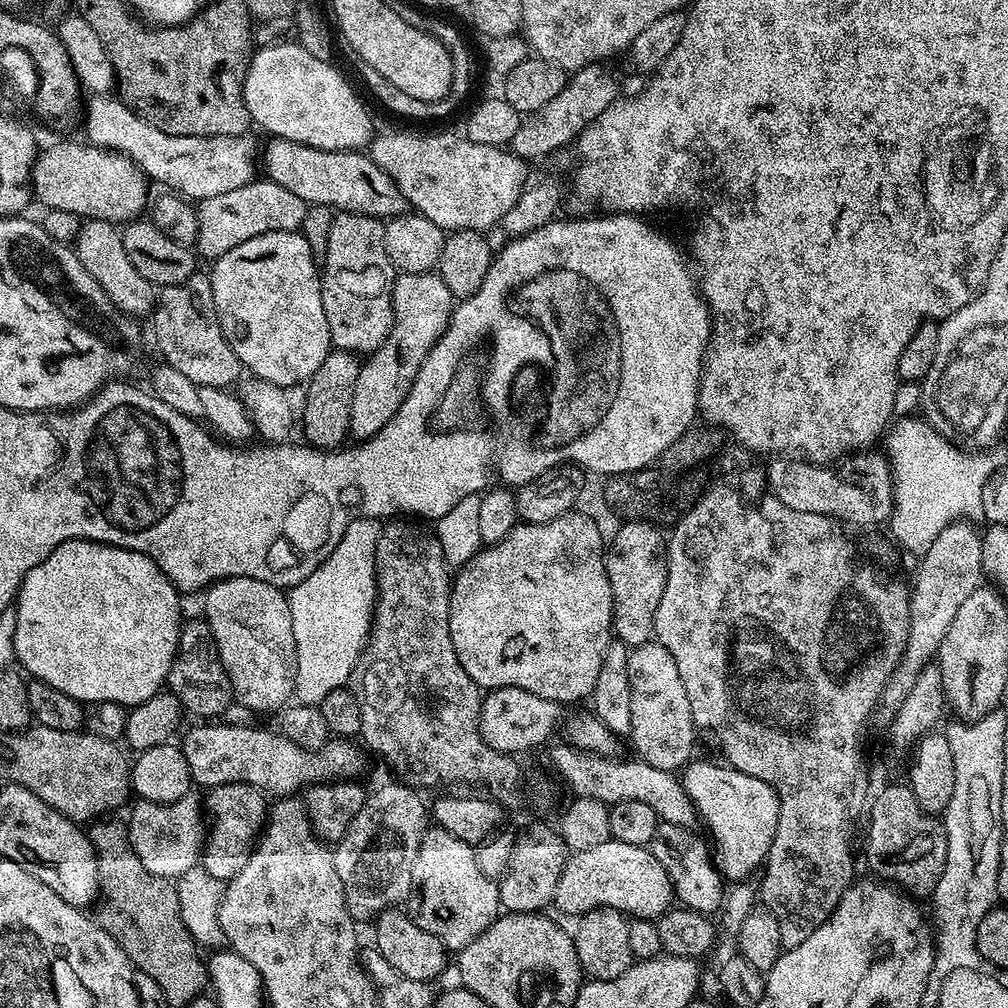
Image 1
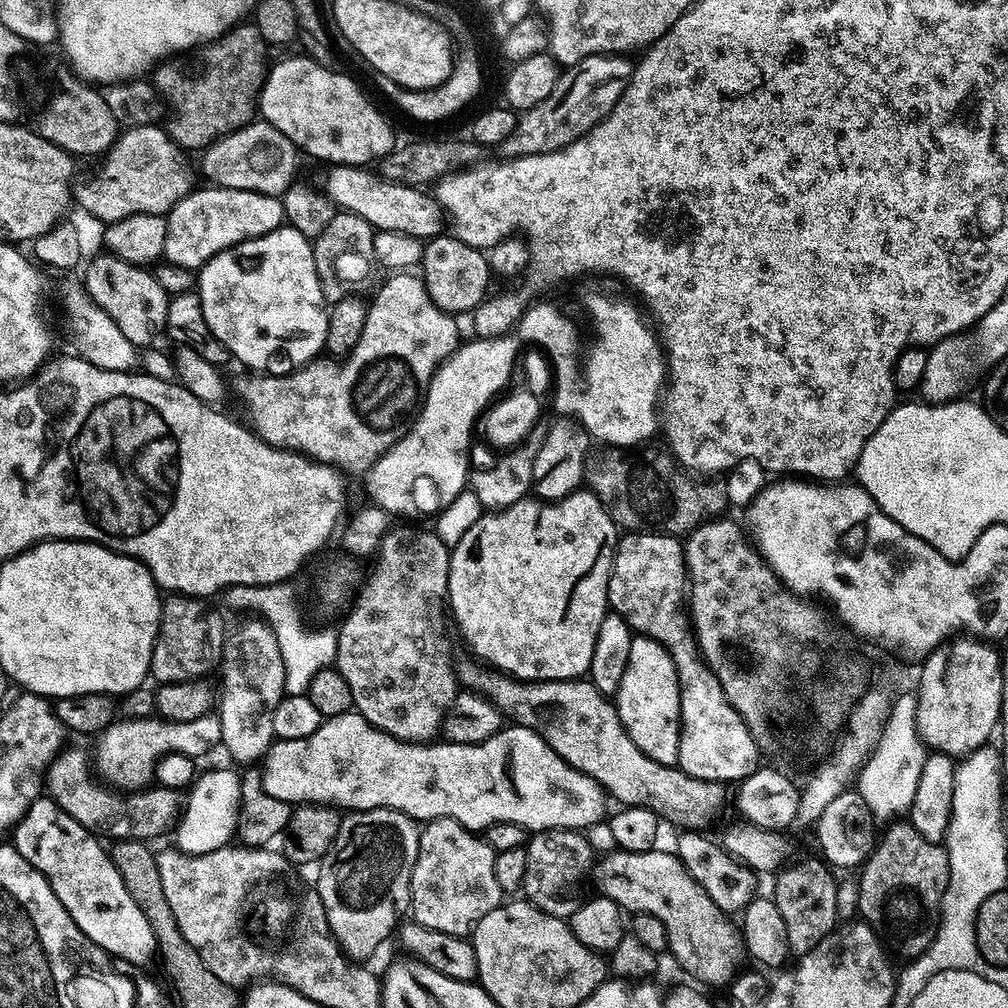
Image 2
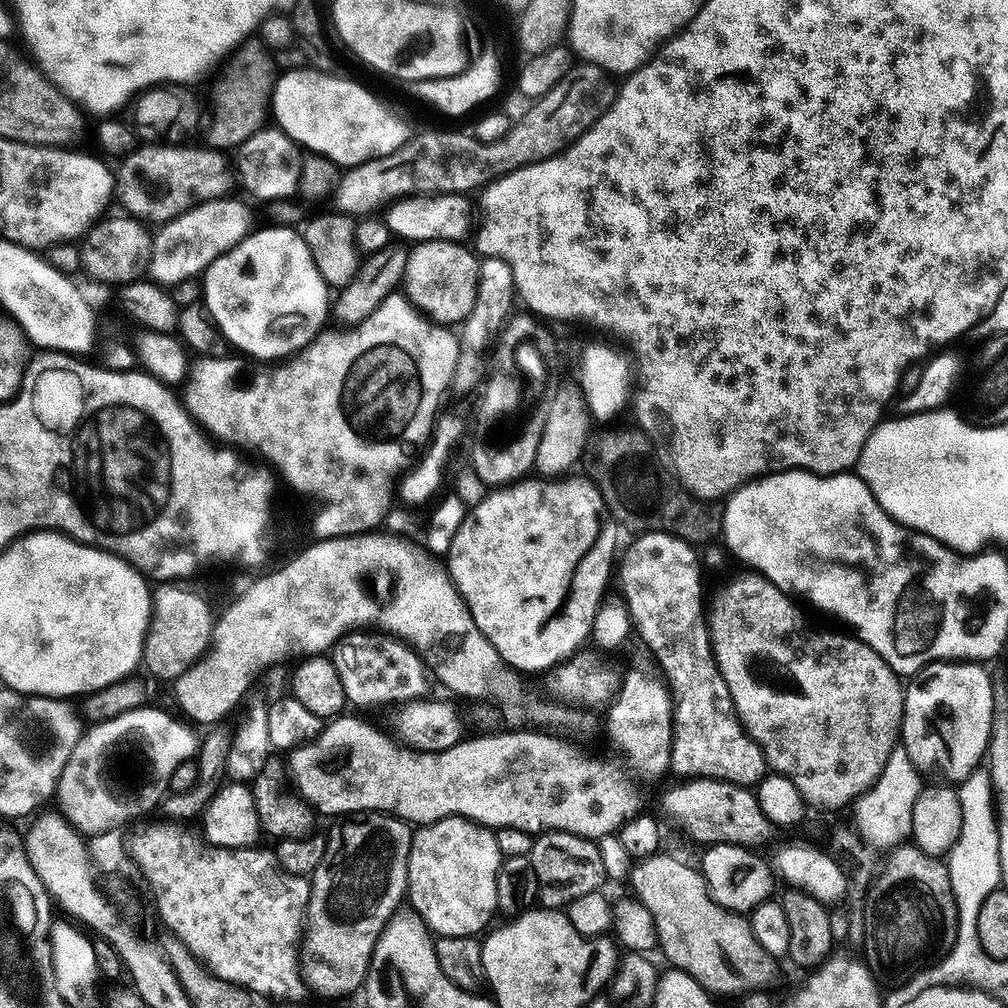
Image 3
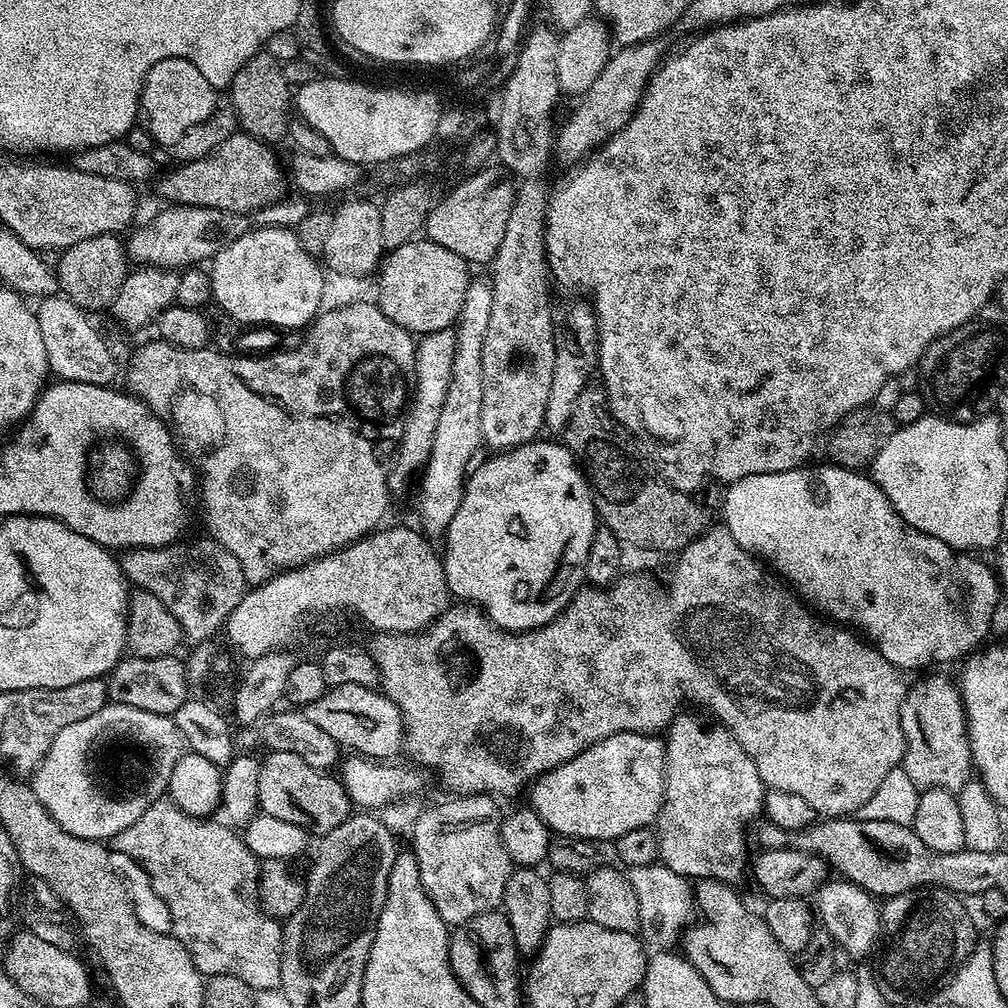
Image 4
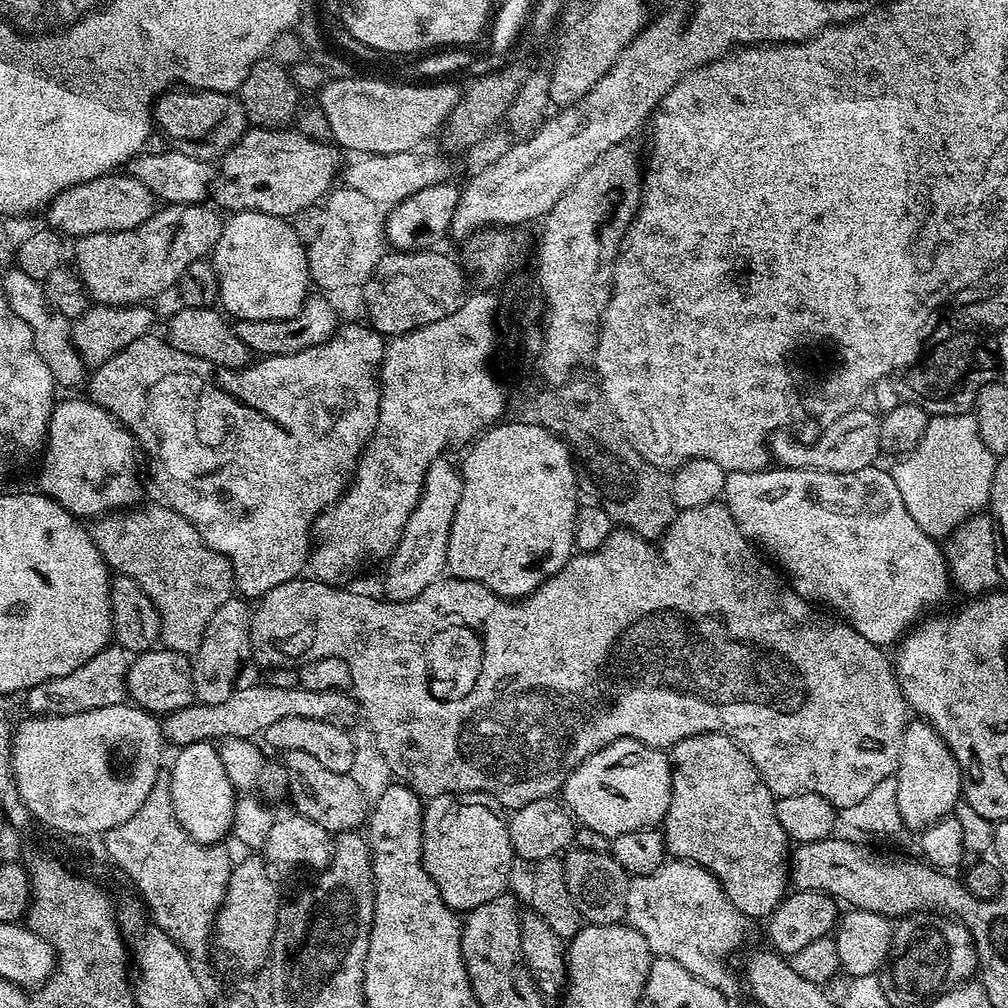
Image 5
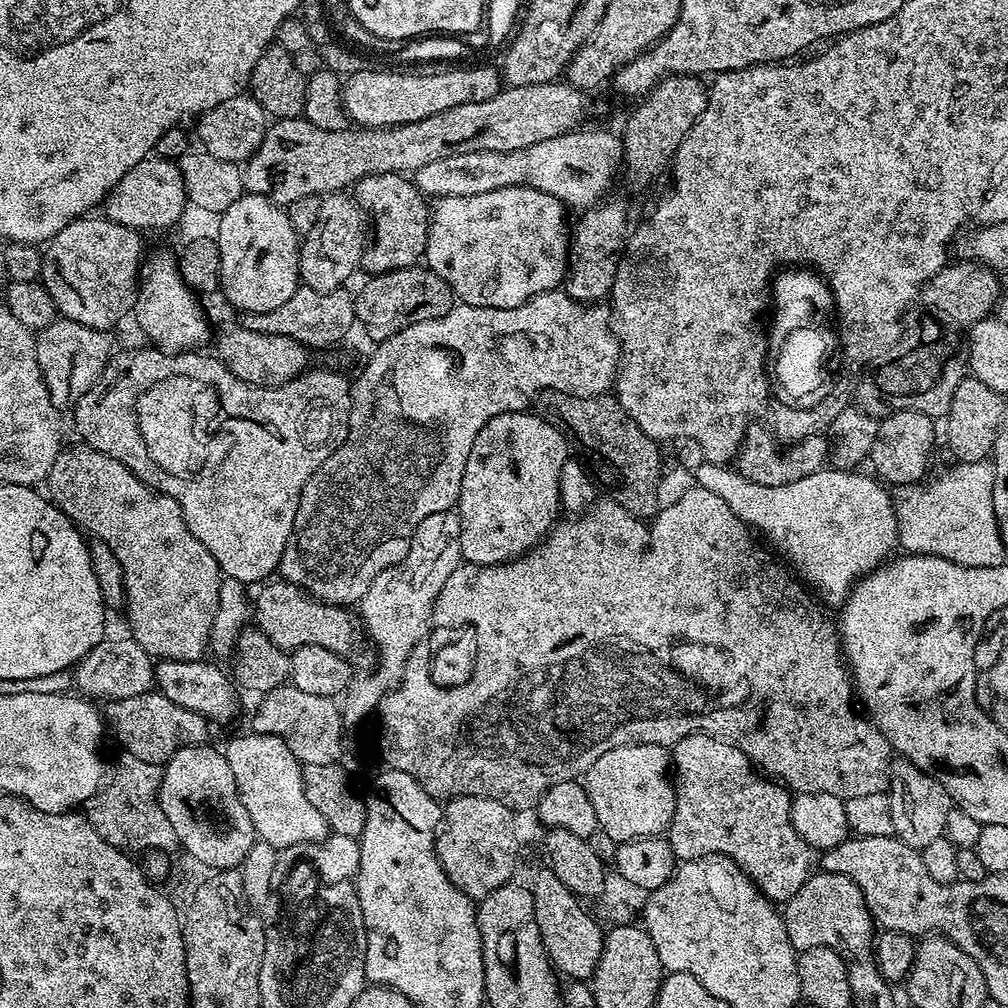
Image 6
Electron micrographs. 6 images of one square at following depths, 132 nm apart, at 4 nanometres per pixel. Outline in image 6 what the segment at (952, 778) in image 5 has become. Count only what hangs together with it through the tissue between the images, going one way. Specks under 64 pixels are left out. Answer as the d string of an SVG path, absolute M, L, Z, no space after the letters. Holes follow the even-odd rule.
M903 758L893 759L892 781L887 790L890 798L890 814L894 817L894 835L906 846L917 850L930 846L934 838L946 833L946 817L954 806L950 794L931 772L914 766Z

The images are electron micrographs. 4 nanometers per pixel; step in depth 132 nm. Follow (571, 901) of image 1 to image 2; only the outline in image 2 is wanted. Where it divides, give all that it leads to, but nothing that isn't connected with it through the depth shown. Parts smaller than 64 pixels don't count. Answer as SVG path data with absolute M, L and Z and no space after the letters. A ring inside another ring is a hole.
M613 850L601 859L604 861L601 862L600 868L598 864L591 869L590 876L600 880L599 891L603 895L609 896L625 913L639 914L645 912L658 918L658 922L662 922L662 926L666 926L670 956L673 956L694 979L701 980L701 982L696 982L701 985L731 985L733 976L741 967L740 959L745 959L746 956L737 925L728 921L731 920L729 913L723 912L714 904L713 899L706 894L706 890L684 869L683 862L676 854L671 851L669 853L660 851L622 852Z

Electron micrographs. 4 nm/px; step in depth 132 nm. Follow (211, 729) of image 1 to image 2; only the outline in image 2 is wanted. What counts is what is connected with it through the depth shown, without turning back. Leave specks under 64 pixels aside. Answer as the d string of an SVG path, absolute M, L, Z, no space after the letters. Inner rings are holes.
M349 710L338 714L336 717L325 719L305 740L276 740L272 747L262 757L262 779L266 794L278 798L282 802L293 806L301 804L323 804L325 806L339 806L344 810L365 812L371 808L393 808L399 812L405 812L410 819L417 822L427 822L438 818L450 818L457 820L463 828L477 834L483 833L491 824L498 822L514 822L522 826L529 833L548 832L552 828L571 828L573 830L587 830L593 824L601 823L605 819L604 800L606 793L600 783L586 774L582 774L577 768L572 768L557 752L548 745L543 738L534 730L519 726L504 726L495 732L490 738L486 738L480 744L454 744L451 742L425 742L422 744L407 744L405 740L396 740L390 734L380 732L366 718L355 710Z

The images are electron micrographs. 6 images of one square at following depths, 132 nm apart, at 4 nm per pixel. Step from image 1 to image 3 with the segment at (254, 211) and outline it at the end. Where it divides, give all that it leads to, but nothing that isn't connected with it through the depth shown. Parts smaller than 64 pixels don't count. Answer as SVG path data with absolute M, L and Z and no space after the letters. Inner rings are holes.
M221 198L196 204L188 212L165 220L155 229L152 253L148 259L147 275L161 286L171 286L199 277L222 254L226 254L238 242L253 231L252 212L240 200Z

